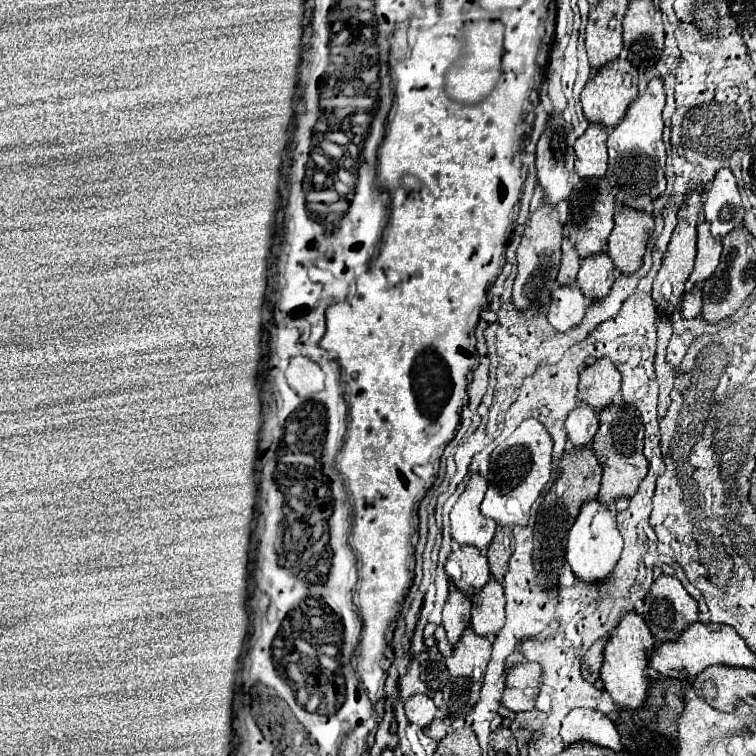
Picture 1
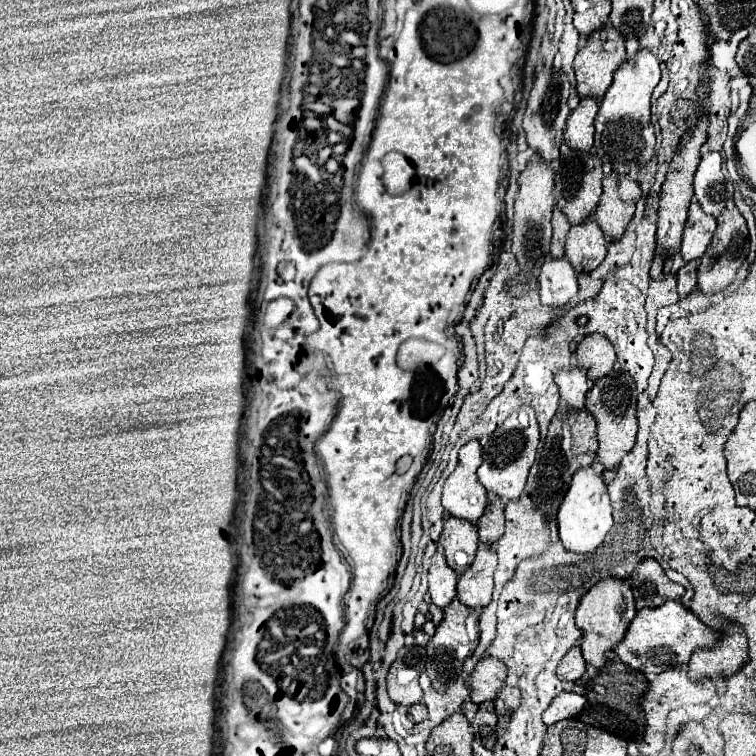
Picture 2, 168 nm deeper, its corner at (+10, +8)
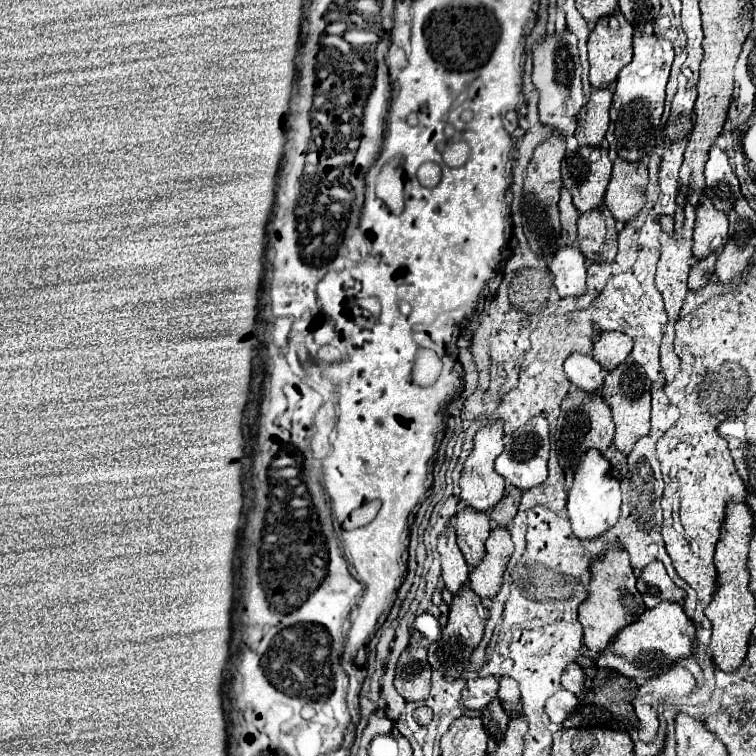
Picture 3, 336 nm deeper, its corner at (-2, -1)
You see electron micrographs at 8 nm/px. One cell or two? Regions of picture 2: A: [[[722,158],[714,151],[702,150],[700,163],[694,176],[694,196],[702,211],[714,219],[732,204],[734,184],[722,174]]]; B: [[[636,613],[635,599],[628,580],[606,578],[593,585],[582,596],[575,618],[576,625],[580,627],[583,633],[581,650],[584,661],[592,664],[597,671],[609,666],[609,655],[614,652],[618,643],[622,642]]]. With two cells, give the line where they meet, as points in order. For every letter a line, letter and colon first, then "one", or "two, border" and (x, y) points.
A: one
B: one

